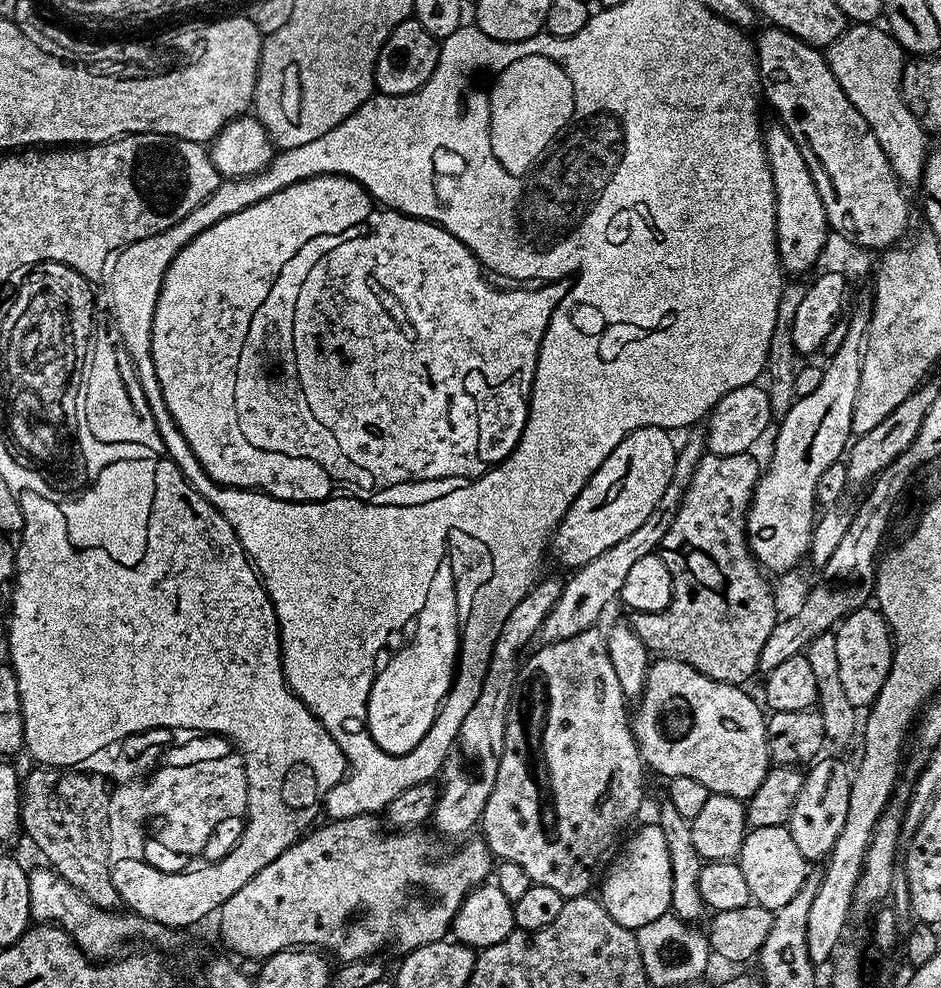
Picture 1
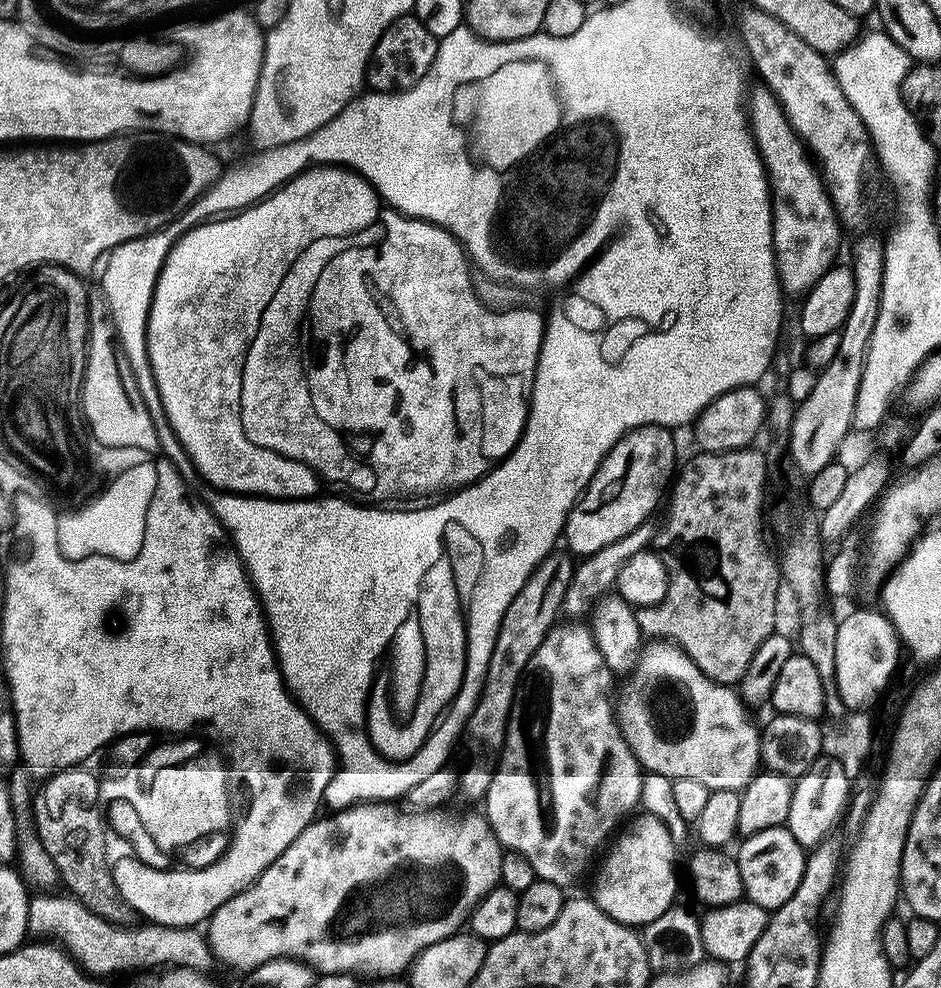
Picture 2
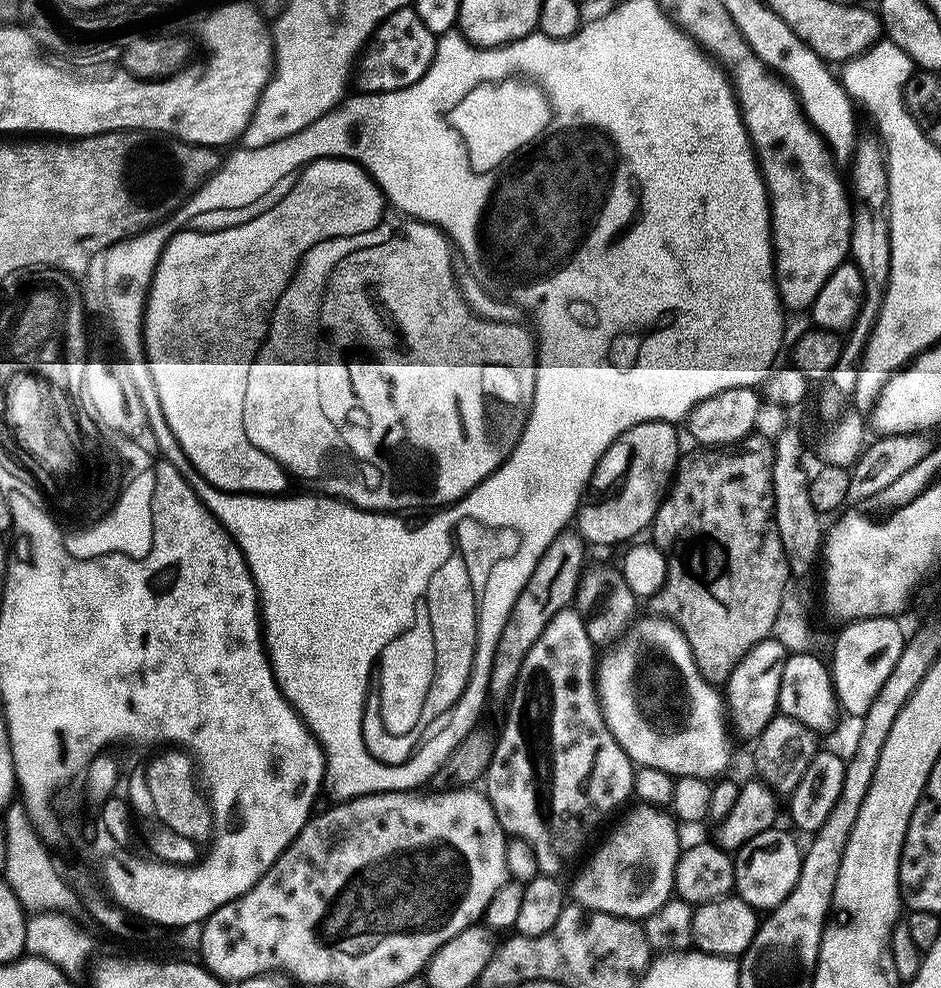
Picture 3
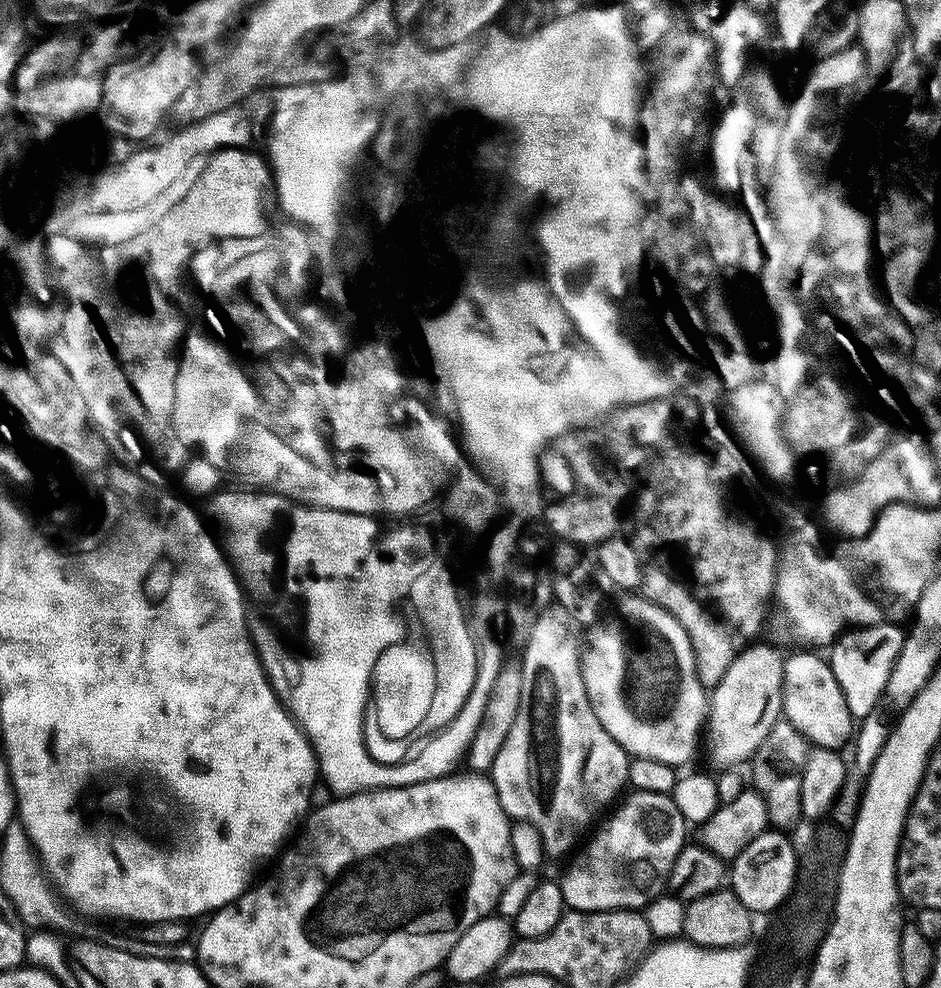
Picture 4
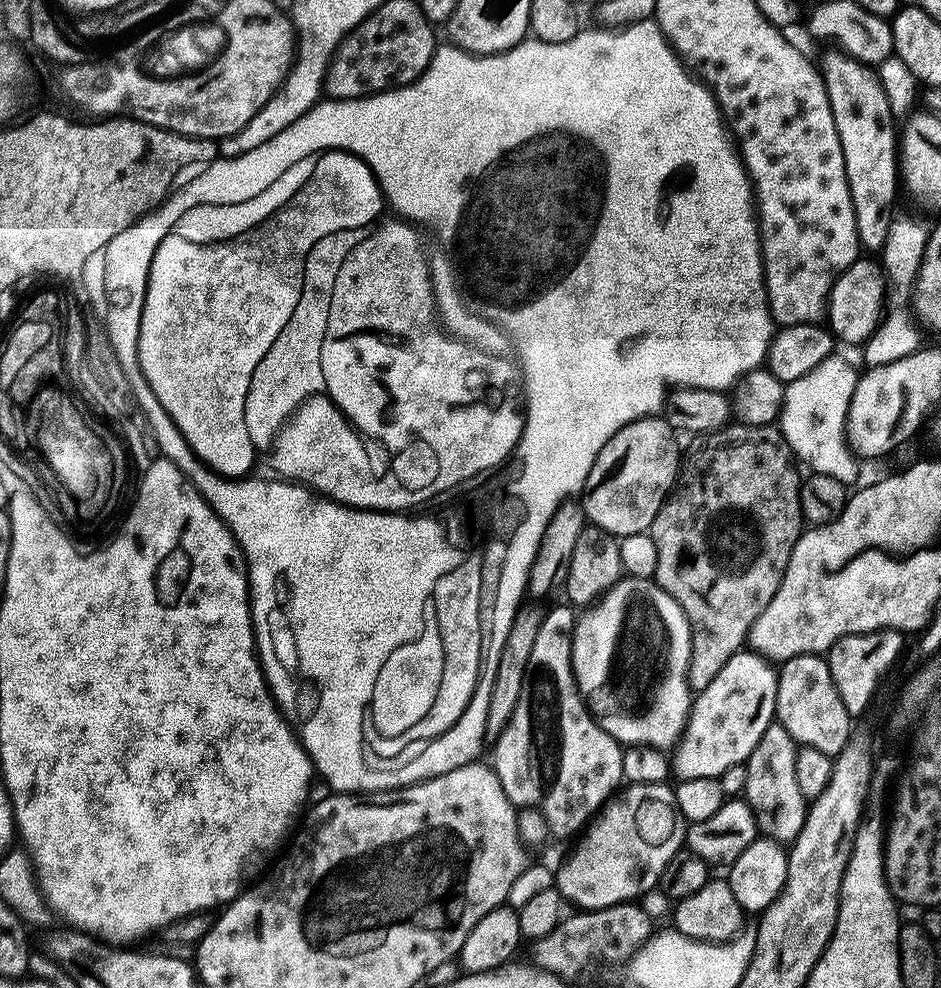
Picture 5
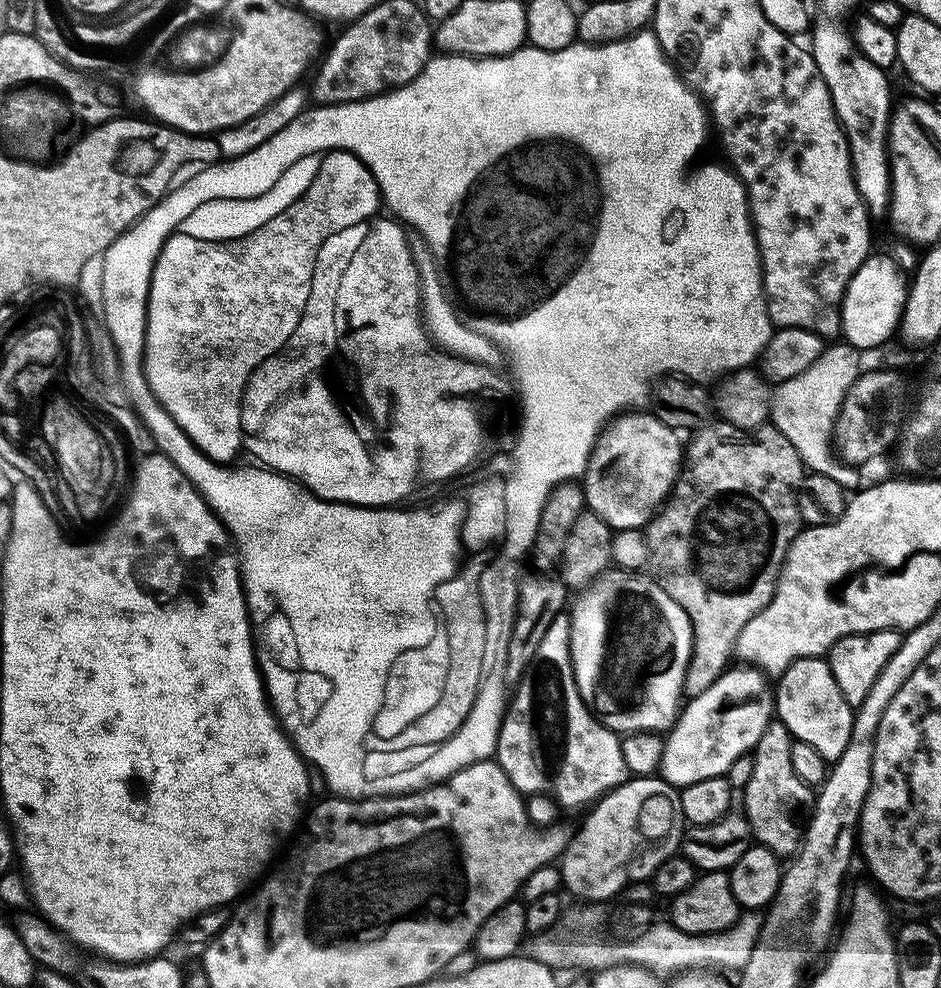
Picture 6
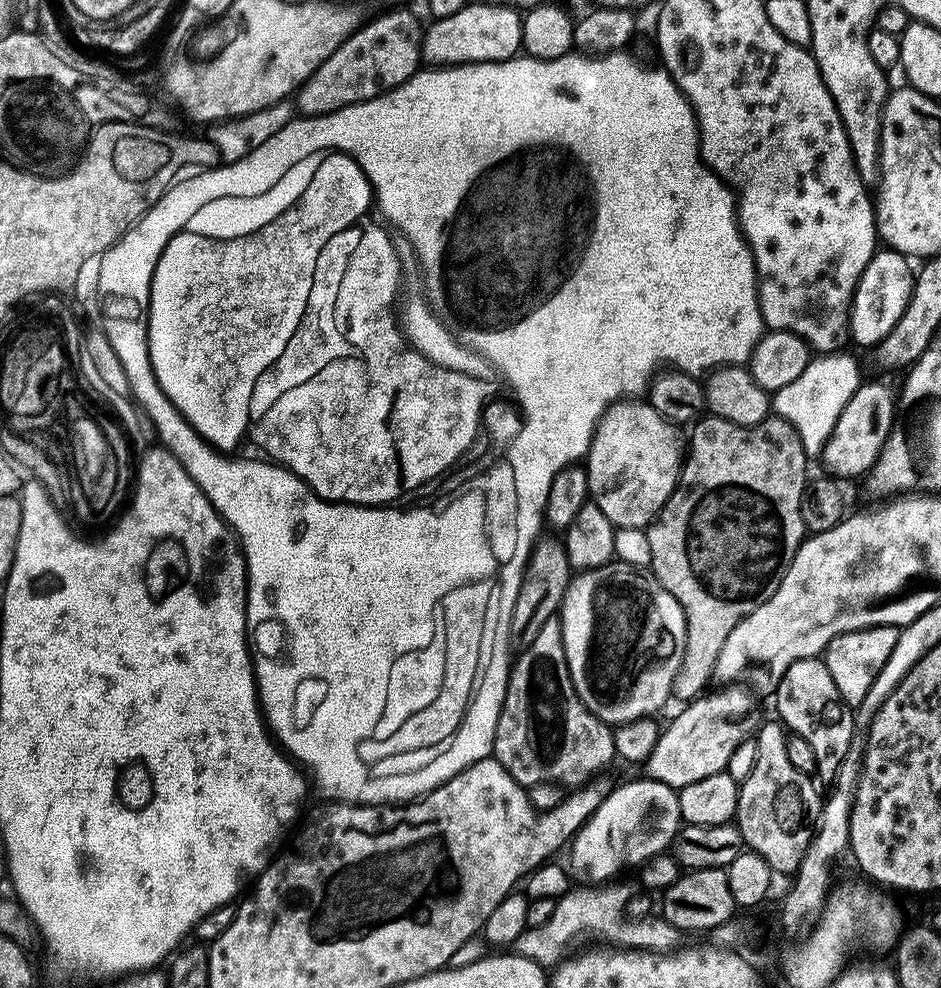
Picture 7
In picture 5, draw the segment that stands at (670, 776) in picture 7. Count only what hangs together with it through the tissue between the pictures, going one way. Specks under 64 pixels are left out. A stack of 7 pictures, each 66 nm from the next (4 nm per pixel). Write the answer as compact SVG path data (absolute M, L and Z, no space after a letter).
M741 650L718 672L706 690L697 693L677 743L672 770L680 780L718 778L732 764L745 763L775 719L779 677L759 653Z

